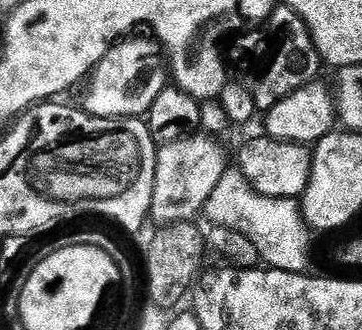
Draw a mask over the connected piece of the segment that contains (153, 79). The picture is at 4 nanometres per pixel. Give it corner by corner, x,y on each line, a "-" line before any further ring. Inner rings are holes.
125,38
114,44
91,73
91,79
88,81
89,93
85,96
83,108
92,116
116,120
144,117
155,97
161,93
162,85
166,83
166,73
157,72
161,64
163,68
163,60
157,57
158,41
153,38
129,39
133,38

